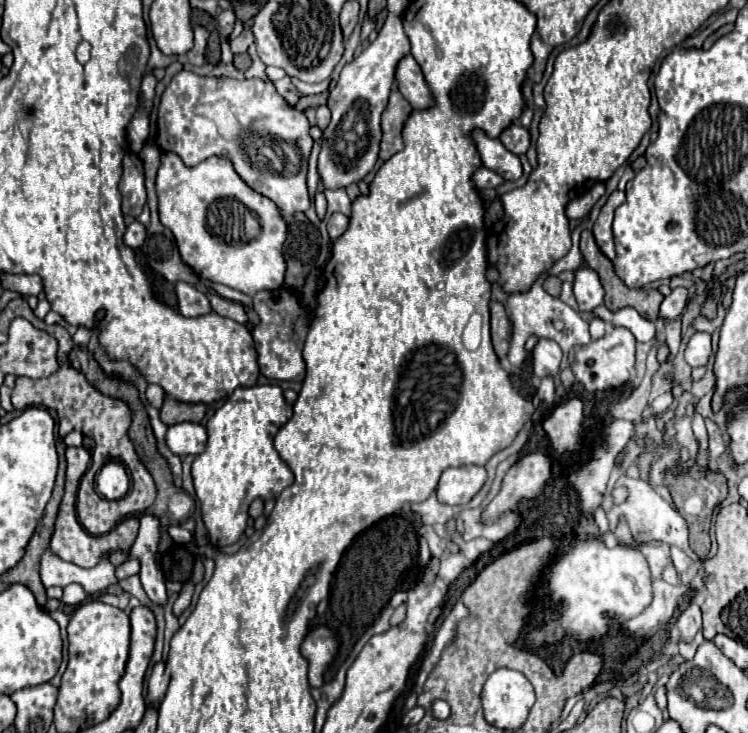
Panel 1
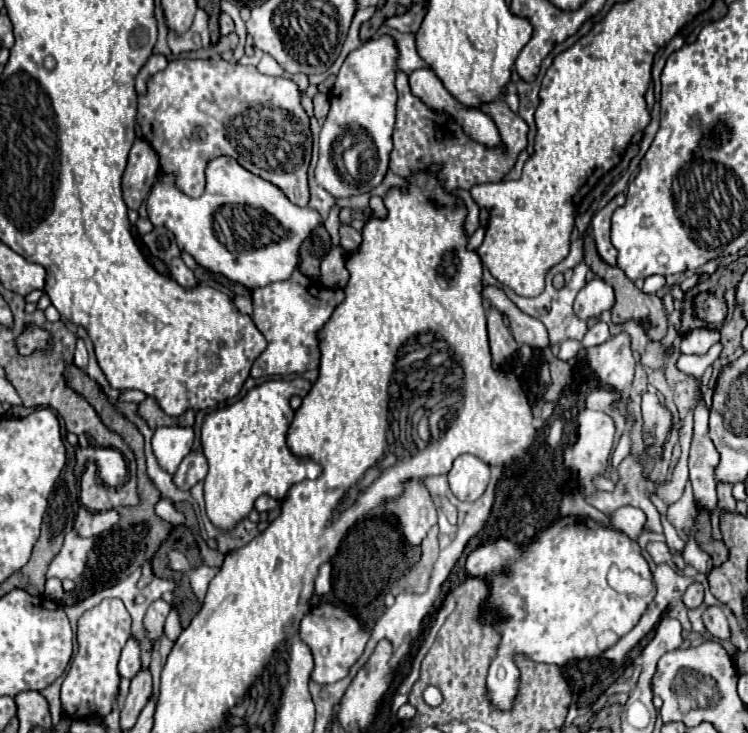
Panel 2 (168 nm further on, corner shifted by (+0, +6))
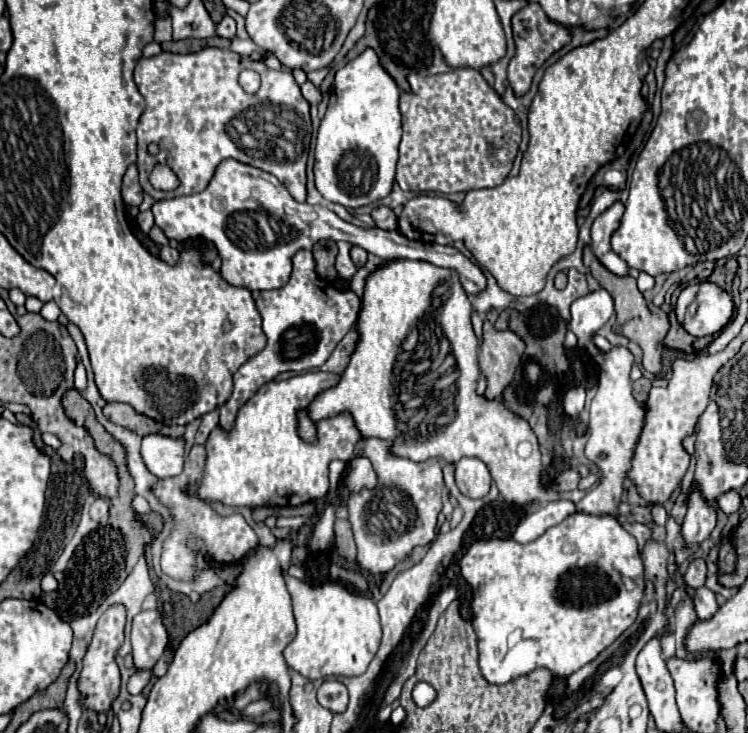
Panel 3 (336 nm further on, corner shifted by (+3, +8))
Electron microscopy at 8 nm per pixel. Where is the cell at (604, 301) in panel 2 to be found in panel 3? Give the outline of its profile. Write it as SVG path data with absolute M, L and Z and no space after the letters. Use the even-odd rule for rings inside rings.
M598 288L586 296L580 296L570 306L570 330L578 336L580 348L584 348L590 354L596 354L598 348L590 344L590 338L608 322L608 318L614 314L614 300L610 292L604 288Z

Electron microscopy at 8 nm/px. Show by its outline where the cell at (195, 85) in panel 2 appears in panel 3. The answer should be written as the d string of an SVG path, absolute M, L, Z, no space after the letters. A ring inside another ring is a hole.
M204 48L194 54L162 52L160 56L154 56L154 58L140 58L134 70L134 82L146 100L146 108L140 116L136 164L140 170L140 184L144 192L148 192L154 200L202 192L208 186L214 174L214 168L222 160L234 158L242 164L274 174L286 186L286 190L292 194L296 202L306 202L306 160L308 160L308 148L310 148L310 136L312 136L312 124L310 124L310 112L308 112L310 104L300 94L300 86L296 84L290 70L286 72L268 70L262 62L252 62L252 60L244 62L238 54L230 50ZM244 68L252 68L262 76L262 86L256 94L246 94L238 82L238 74ZM150 142L156 142L160 146L160 152L156 156L146 154L146 146ZM156 164L166 164L178 176L180 184L176 190L164 192L164 190L152 188L148 176Z

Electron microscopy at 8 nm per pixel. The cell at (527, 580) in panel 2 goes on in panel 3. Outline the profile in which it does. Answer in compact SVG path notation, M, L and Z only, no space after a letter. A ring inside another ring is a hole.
M574 512L568 518L564 518L560 524L548 528L540 538L536 538L530 544L518 544L514 540L500 540L500 538L490 538L490 540L478 540L470 546L470 550L464 554L464 558L460 560L460 572L464 576L464 580L472 586L474 590L474 598L472 598L472 612L474 612L474 630L478 634L478 650L480 650L480 670L486 676L486 680L490 684L506 684L512 678L518 678L522 674L528 674L536 668L548 668L554 676L570 676L576 670L580 670L584 664L592 662L594 656L582 656L582 648L602 648L606 650L626 628L630 628L638 616L638 608L640 602L644 598L644 566L642 566L642 556L636 544L636 538L630 536L620 522L614 516L590 516L590 514L582 514L582 512ZM622 578L630 578L636 588L632 592L628 592L624 588Z

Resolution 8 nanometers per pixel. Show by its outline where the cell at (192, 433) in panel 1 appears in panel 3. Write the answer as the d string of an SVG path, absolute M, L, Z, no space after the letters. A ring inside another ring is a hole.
M150 434L142 440L142 458L158 478L178 476L184 464L184 438Z

